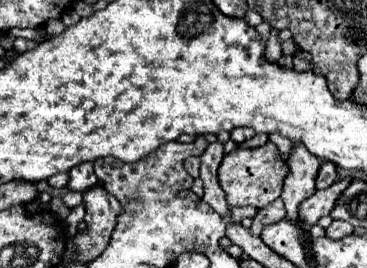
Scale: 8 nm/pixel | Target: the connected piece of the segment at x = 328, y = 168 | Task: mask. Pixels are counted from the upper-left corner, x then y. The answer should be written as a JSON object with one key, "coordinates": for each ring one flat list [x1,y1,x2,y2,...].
{"coordinates":[[324,162,320,172,318,172,318,178,316,178,316,186,318,188,328,188,330,184,336,182,336,166,330,164,330,162]]}

